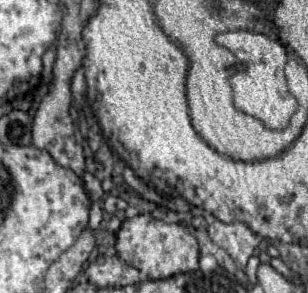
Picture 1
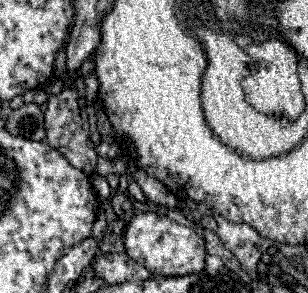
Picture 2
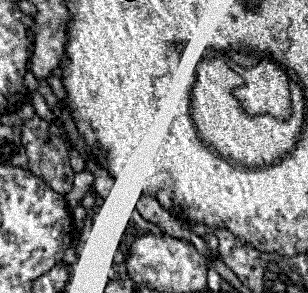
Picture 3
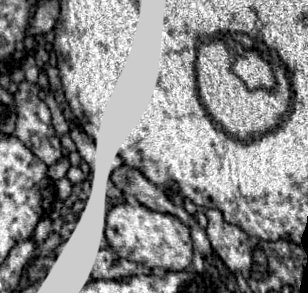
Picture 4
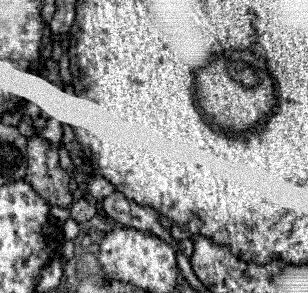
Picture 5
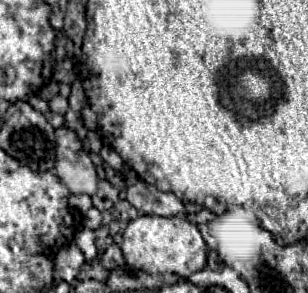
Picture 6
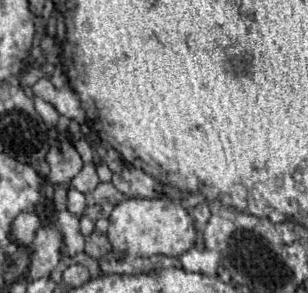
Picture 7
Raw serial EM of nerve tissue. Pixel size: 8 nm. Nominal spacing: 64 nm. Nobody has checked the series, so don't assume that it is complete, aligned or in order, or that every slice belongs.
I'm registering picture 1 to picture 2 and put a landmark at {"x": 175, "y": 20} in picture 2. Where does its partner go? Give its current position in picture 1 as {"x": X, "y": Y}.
{"x": 161, "y": 22}

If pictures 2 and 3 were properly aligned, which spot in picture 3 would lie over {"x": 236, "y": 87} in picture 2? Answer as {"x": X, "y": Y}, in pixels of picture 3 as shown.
{"x": 222, "y": 102}

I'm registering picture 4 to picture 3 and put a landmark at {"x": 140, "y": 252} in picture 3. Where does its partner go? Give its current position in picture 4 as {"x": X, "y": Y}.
{"x": 117, "y": 221}

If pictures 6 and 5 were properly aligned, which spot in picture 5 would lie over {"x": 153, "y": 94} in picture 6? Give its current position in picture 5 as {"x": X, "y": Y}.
{"x": 140, "y": 89}

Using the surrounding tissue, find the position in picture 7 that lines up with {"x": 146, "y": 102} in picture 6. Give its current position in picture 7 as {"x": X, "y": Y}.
{"x": 129, "y": 85}

